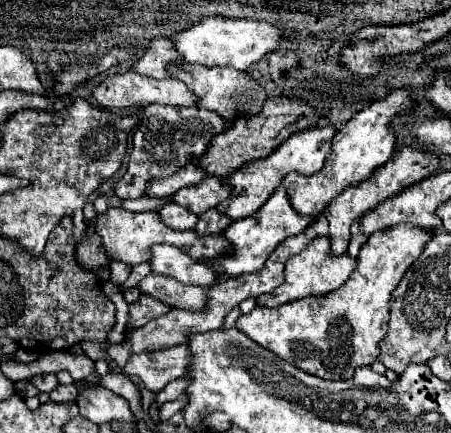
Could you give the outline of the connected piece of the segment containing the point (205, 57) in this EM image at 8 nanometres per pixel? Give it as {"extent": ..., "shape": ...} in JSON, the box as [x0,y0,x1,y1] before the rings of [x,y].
{"extent":[174,17,282,71],"shape":[[[208,17],[198,25],[184,29],[174,35],[174,45],[178,53],[188,63],[198,63],[204,67],[236,67],[238,71],[248,71],[256,65],[264,55],[278,51],[282,41],[282,33],[268,21],[250,21],[250,19],[224,19],[224,17]]]}

